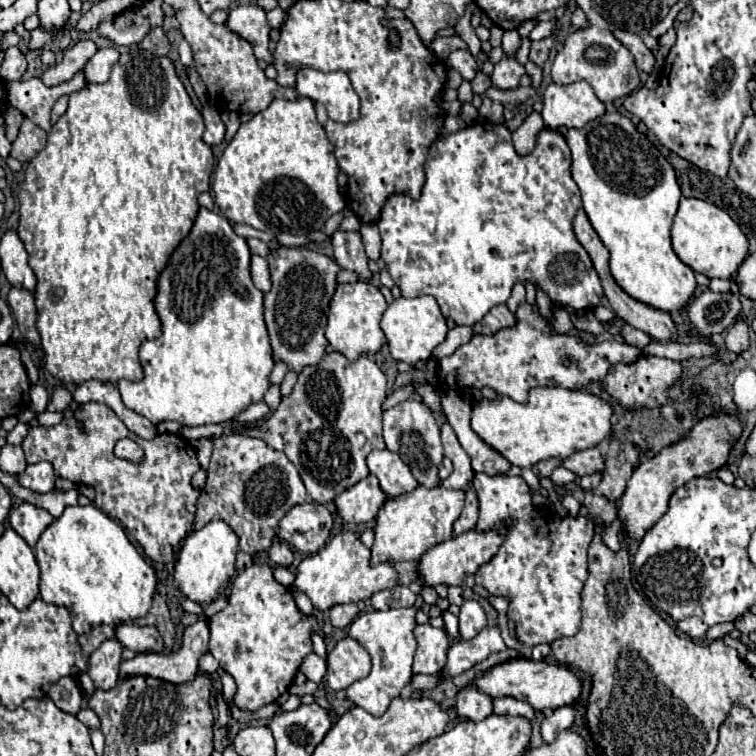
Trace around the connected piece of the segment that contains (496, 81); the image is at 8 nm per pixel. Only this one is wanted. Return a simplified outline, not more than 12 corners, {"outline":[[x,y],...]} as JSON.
{"outline":[[514,56],[494,66],[492,86],[514,90],[524,66]]}

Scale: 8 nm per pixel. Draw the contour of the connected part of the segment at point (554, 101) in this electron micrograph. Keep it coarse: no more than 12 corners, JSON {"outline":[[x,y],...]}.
{"outline":[[586,82],[550,84],[542,118],[584,128],[606,106]]}

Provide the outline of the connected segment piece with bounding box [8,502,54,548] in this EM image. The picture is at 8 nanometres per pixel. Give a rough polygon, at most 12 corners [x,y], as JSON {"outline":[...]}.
{"outline":[[22,502],[8,524],[36,546],[54,518],[48,510]]}

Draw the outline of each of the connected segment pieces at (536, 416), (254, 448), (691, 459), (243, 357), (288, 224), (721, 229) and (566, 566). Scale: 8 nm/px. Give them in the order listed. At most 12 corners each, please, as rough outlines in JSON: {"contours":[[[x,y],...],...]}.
{"contours":[[[568,388],[480,400],[472,430],[516,466],[612,434],[614,408]],[[216,438],[192,530],[222,520],[268,550],[308,498],[264,440]],[[734,414],[700,420],[644,460],[618,500],[640,540],[672,492],[726,464],[742,432]],[[200,208],[162,336],[118,382],[152,424],[230,422],[274,358],[250,250]],[[310,98],[240,124],[212,190],[232,222],[322,230],[346,206]],[[682,198],[672,248],[694,272],[732,278],[748,240],[722,208]],[[475,473],[474,574],[526,646],[580,630],[594,522],[538,510],[520,476]]]}

